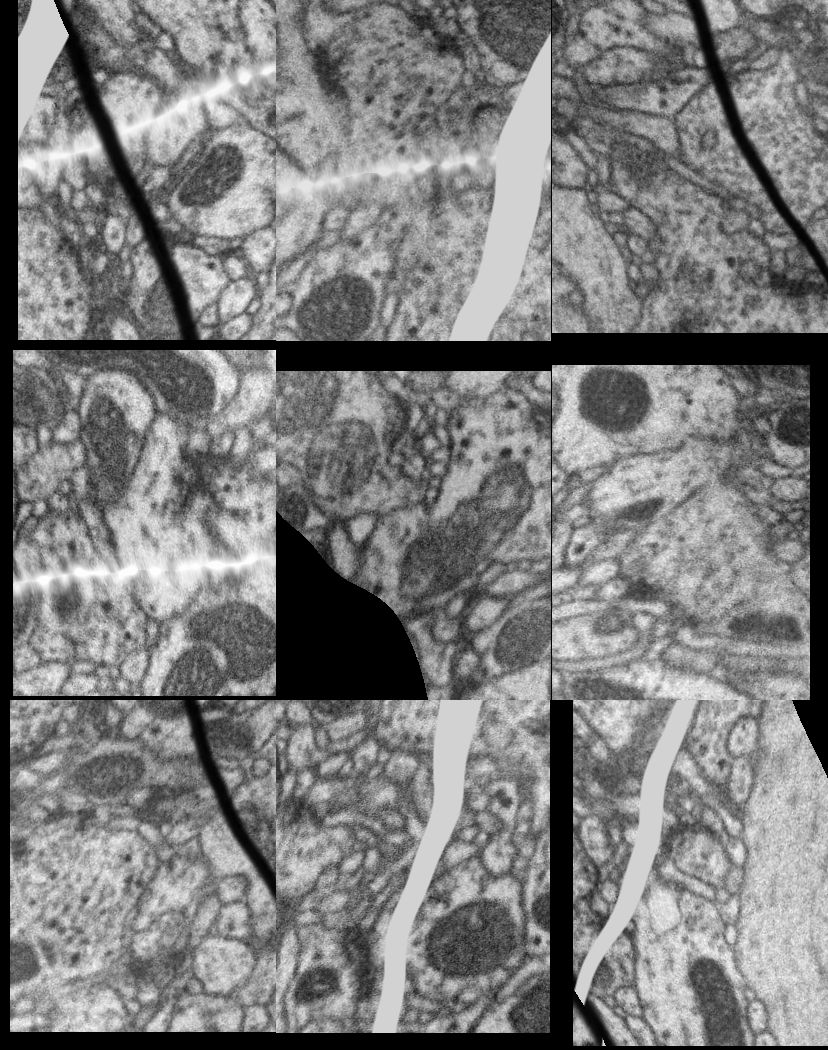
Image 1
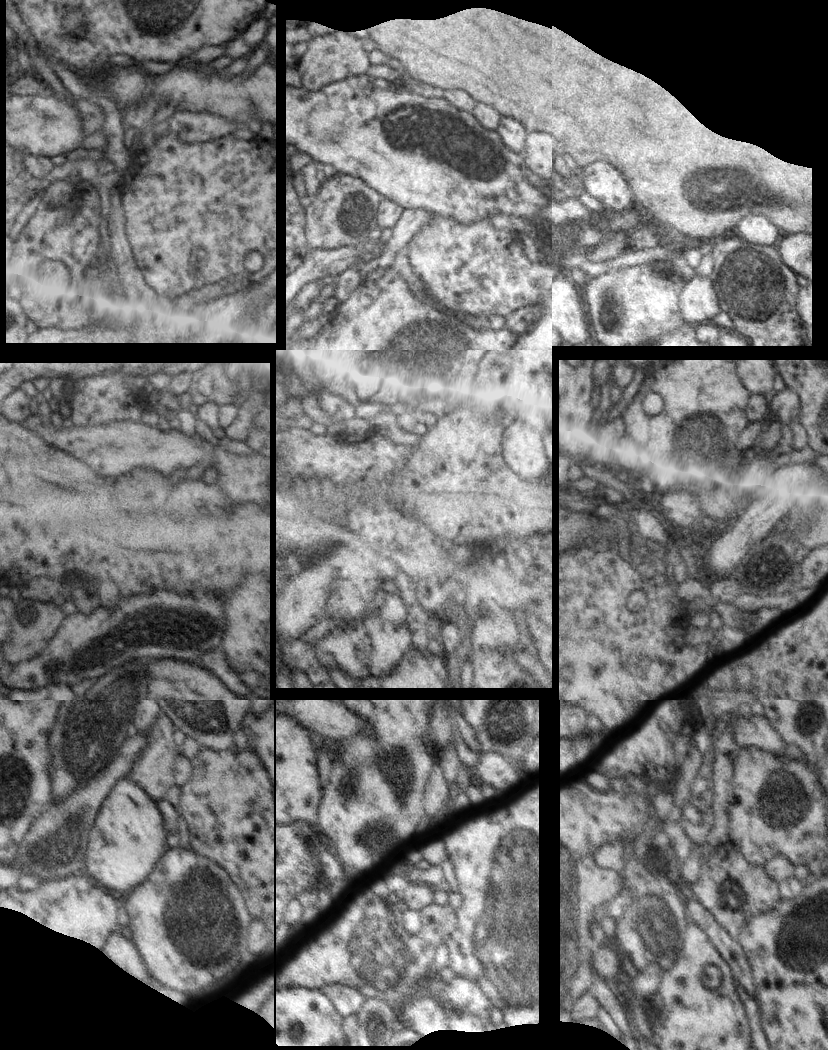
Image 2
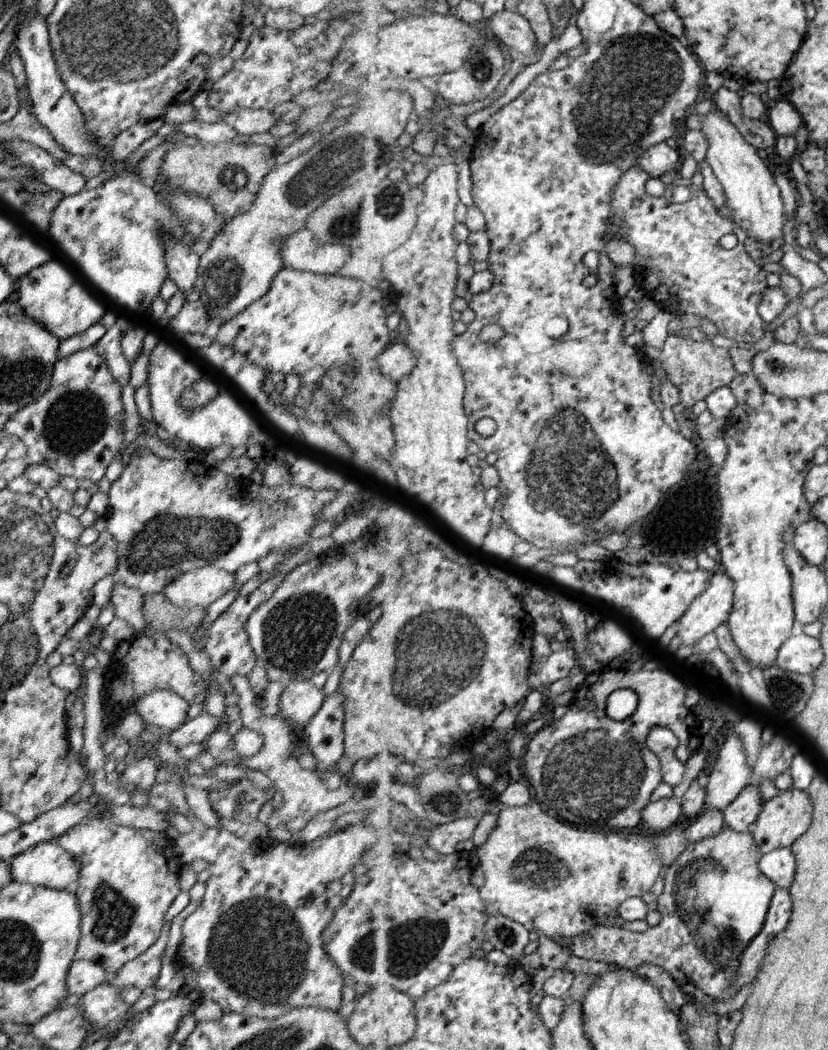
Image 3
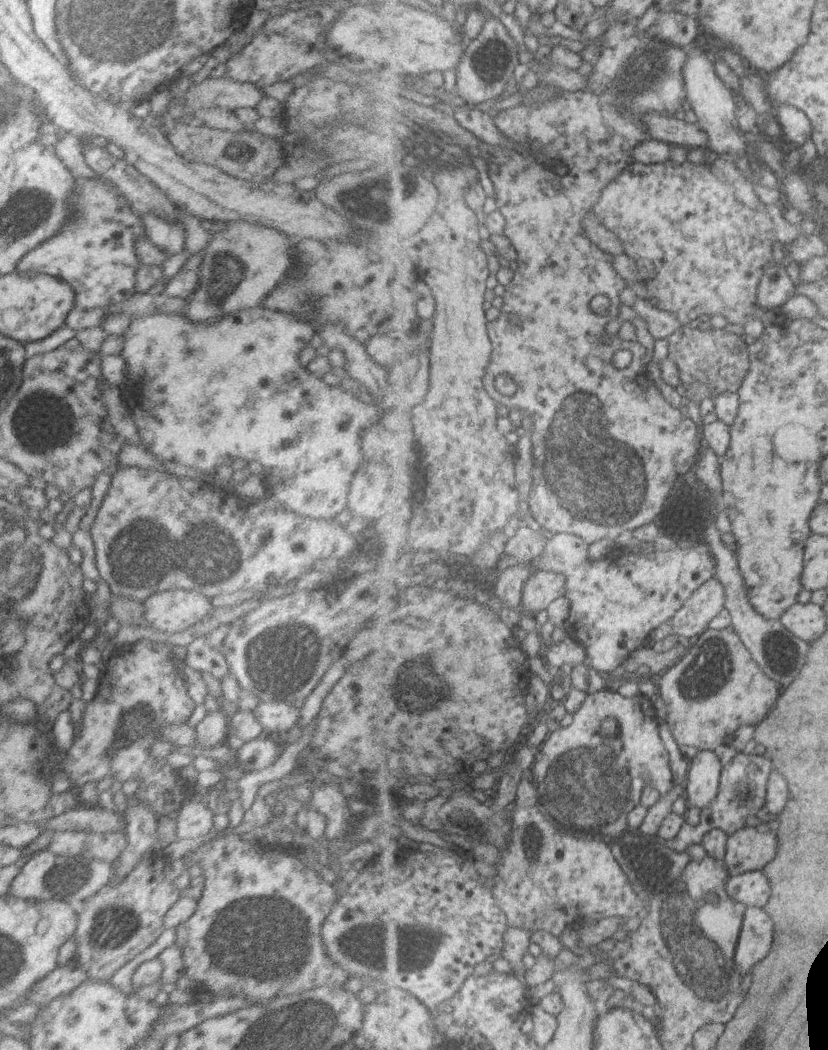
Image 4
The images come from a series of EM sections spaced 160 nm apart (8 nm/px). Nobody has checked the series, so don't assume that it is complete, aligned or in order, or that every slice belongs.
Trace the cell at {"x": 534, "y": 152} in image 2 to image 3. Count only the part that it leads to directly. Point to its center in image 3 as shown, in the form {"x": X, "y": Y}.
{"x": 812, "y": 592}

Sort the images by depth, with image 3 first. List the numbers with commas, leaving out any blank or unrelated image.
3, 4, 1, 2

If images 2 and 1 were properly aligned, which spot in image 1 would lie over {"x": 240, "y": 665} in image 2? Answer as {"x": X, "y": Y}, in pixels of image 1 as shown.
{"x": 188, "y": 455}

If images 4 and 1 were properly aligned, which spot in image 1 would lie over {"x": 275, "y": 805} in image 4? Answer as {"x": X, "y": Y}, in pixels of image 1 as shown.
{"x": 403, "y": 806}

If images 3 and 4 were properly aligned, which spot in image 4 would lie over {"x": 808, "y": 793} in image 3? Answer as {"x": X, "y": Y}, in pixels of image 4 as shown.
{"x": 775, "y": 820}

